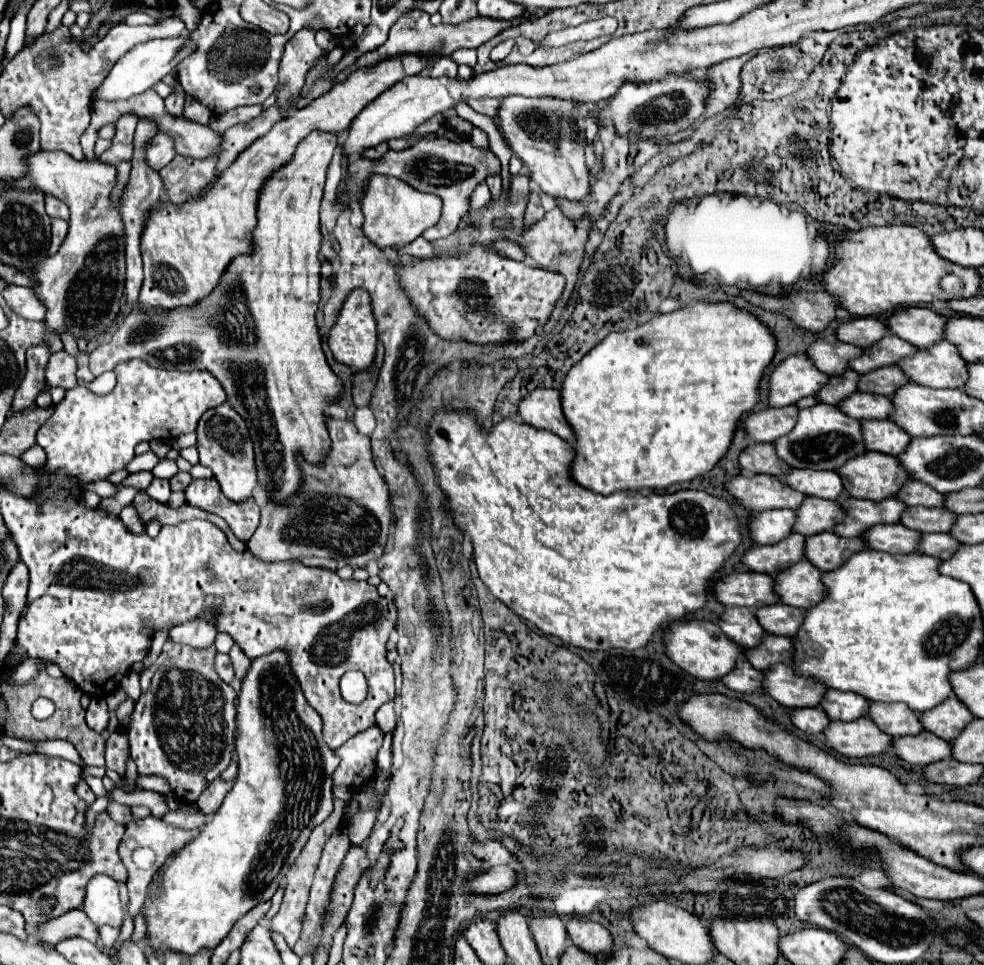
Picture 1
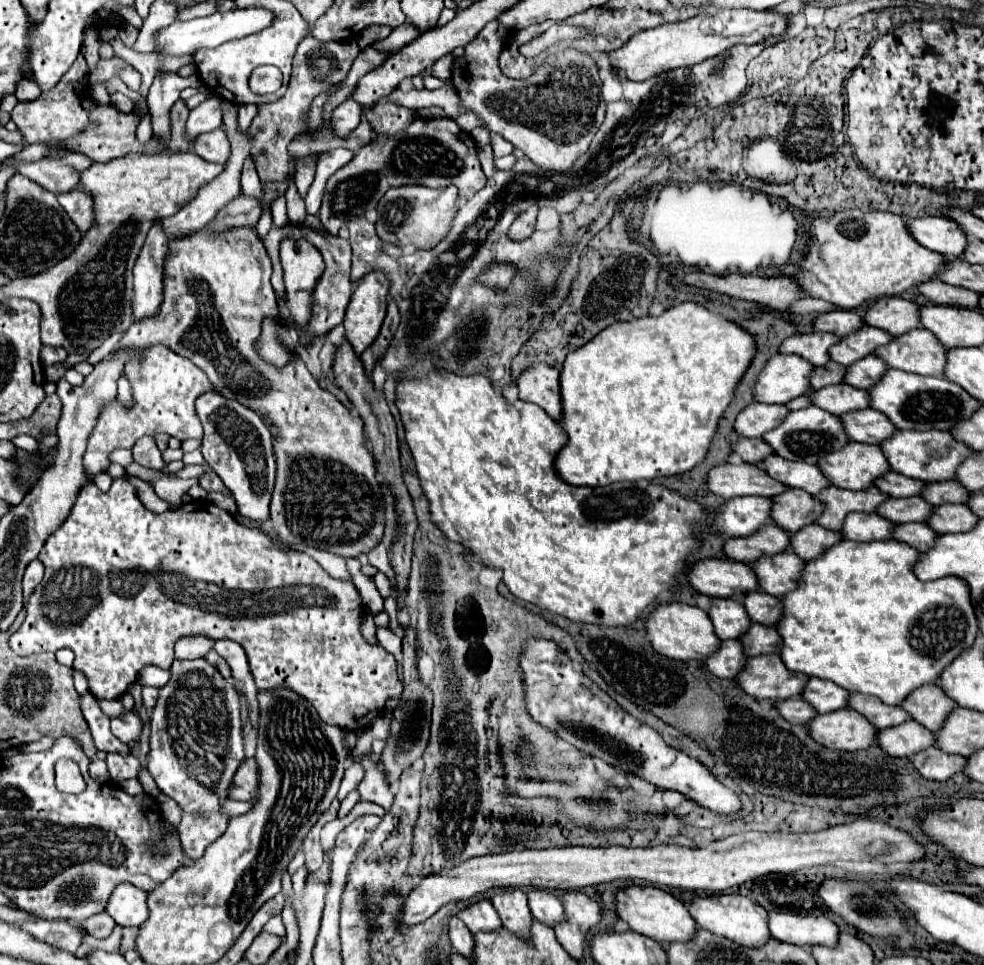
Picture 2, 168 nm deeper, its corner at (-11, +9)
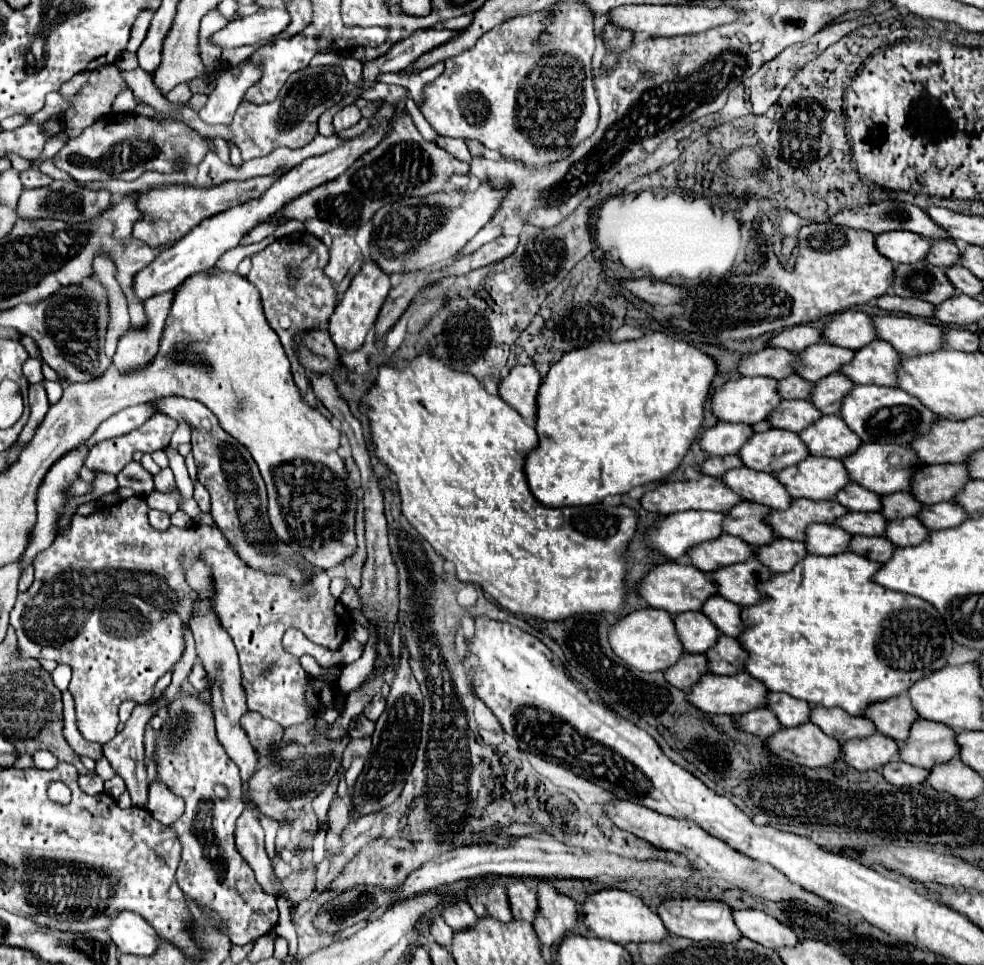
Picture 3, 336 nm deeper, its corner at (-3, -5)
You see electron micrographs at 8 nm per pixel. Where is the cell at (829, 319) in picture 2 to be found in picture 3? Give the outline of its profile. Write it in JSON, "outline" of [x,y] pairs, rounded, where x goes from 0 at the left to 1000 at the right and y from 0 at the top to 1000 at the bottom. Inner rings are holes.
{"outline":[[[806,338],[804,342],[796,342],[792,346],[788,346],[784,350],[784,359],[792,359],[792,361],[798,361],[806,367],[812,367],[816,365],[820,359],[824,356],[832,356],[836,354],[836,342],[830,340],[830,338]]]}

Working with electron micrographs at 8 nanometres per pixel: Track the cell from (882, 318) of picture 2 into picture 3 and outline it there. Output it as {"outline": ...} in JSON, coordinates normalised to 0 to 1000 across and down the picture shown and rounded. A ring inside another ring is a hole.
{"outline":[[[873,321],[855,323],[836,338],[836,350],[842,356],[873,363],[877,356],[885,356],[885,352],[893,350],[889,348],[889,340],[885,340],[885,332],[883,325]]]}

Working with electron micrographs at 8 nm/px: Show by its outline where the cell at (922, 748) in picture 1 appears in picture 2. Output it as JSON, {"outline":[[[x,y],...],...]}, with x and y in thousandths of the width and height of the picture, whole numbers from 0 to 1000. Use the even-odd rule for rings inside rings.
{"outline":[[[930,746],[891,759],[893,775],[908,785],[926,785],[934,777],[950,771],[950,761],[938,756]]]}

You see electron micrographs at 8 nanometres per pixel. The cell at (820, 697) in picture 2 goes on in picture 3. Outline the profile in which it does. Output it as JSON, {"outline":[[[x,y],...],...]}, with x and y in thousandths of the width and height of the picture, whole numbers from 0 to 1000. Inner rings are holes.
{"outline":[[[784,717],[779,721],[779,734],[792,744],[792,748],[800,754],[812,752],[822,748],[820,738],[824,738],[824,732],[818,725],[808,725],[806,721],[800,719],[788,719]]]}

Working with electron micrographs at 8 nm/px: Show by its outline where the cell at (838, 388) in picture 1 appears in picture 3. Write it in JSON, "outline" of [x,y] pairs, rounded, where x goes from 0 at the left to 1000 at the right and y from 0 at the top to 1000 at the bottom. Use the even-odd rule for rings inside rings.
{"outline":[[[802,390],[798,394],[792,394],[792,408],[798,415],[820,415],[824,412],[824,402],[828,402],[828,398],[824,398],[822,394],[816,394],[814,390]]]}

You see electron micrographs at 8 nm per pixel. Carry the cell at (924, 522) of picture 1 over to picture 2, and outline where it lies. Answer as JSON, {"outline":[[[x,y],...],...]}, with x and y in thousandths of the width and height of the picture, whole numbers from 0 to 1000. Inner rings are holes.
{"outline":[[[926,514],[926,516],[903,516],[897,522],[891,524],[891,533],[901,537],[903,541],[910,543],[918,543],[918,541],[938,541],[938,537],[942,537],[942,533],[946,533],[948,524],[942,522],[942,518],[934,516],[934,514]]]}

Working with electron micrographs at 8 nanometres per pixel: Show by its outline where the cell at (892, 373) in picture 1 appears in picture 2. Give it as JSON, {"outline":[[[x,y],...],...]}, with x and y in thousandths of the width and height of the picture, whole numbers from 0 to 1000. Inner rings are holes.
{"outline":[[[879,369],[875,373],[871,373],[869,377],[861,379],[857,396],[873,402],[873,404],[883,404],[891,392],[897,390],[897,383],[901,383],[901,379],[897,379],[897,375],[893,375],[893,371],[885,371]]]}

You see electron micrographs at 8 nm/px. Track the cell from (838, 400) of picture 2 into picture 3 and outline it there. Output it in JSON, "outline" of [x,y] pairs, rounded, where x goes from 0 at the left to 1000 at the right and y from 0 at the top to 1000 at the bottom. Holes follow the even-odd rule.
{"outline":[[[796,415],[792,423],[782,431],[786,444],[798,444],[804,448],[816,448],[828,435],[836,431],[824,415]]]}

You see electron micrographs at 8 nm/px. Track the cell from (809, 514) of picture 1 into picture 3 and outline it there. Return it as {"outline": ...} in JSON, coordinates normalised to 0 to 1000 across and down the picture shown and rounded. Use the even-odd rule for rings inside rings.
{"outline":[[[749,522],[741,528],[735,549],[765,566],[779,566],[790,558],[784,543],[779,541],[779,533],[784,533],[784,526],[775,522]]]}

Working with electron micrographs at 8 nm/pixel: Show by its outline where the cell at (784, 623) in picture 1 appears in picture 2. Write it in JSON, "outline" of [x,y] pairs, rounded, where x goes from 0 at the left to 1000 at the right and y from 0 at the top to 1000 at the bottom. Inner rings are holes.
{"outline":[[[763,611],[761,616],[755,616],[753,626],[759,632],[759,638],[765,645],[775,647],[775,649],[788,649],[794,640],[794,634],[796,634],[792,620],[771,613],[771,611]]]}

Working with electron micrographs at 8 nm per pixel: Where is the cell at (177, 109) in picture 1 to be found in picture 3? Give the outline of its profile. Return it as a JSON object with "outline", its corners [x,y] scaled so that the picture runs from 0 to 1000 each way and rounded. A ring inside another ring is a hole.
{"outline":[[[111,118],[86,133],[56,160],[54,168],[76,187],[139,187],[147,178],[176,180],[200,172],[212,158],[212,145],[182,126],[158,126],[143,118]]]}

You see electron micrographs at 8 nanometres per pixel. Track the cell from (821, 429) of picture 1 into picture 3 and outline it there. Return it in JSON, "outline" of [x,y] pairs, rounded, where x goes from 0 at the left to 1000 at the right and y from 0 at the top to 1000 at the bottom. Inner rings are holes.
{"outline":[[[784,444],[765,454],[751,466],[751,473],[759,485],[790,491],[800,483],[808,483],[822,475],[820,460],[812,456],[810,448]]]}

